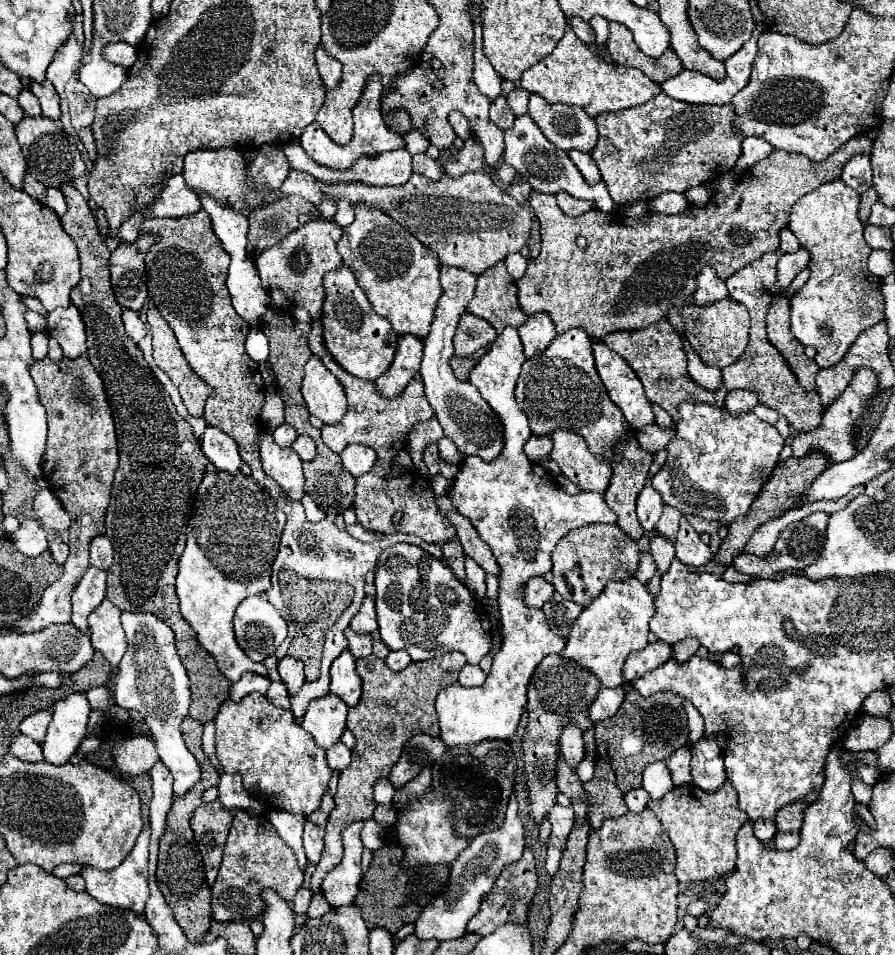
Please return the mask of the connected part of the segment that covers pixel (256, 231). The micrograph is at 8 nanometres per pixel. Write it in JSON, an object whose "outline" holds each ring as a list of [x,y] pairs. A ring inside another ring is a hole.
{"outline":[[[288,196],[288,198],[278,198],[272,202],[262,204],[260,208],[256,208],[254,212],[248,214],[248,222],[250,222],[250,230],[248,230],[248,256],[252,260],[256,260],[266,248],[274,246],[278,240],[282,240],[288,232],[292,232],[294,228],[306,224],[308,220],[316,220],[318,216],[332,220],[336,214],[336,206],[330,200],[322,200],[318,206],[310,204],[308,200],[304,200],[302,196]],[[318,208],[318,210],[316,210]],[[320,212],[320,214],[318,214]]]}

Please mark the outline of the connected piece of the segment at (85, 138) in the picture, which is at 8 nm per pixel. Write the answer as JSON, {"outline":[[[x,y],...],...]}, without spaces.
{"outline":[[[82,128],[78,132],[78,136],[80,136],[80,140],[84,142],[84,146],[88,150],[88,158],[96,160],[96,146],[94,146],[94,134],[92,134],[92,130],[90,128]]]}

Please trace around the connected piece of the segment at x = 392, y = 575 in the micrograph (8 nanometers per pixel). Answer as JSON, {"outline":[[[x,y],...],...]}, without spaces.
{"outline":[[[384,550],[376,566],[376,614],[378,632],[390,650],[406,650],[414,662],[460,650],[470,664],[478,664],[490,652],[490,620],[480,600],[456,580],[452,570],[422,550]]]}

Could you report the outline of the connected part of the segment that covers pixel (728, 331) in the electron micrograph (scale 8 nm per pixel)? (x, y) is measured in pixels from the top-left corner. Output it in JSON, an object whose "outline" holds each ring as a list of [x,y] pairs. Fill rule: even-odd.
{"outline":[[[724,298],[724,300],[712,302],[712,304],[704,304],[704,306],[688,304],[682,308],[680,314],[686,320],[684,338],[688,338],[688,342],[698,352],[700,360],[706,366],[726,368],[726,366],[734,364],[738,360],[738,356],[744,352],[746,342],[748,342],[748,326],[750,326],[748,310],[744,304],[740,304],[732,298]]]}

